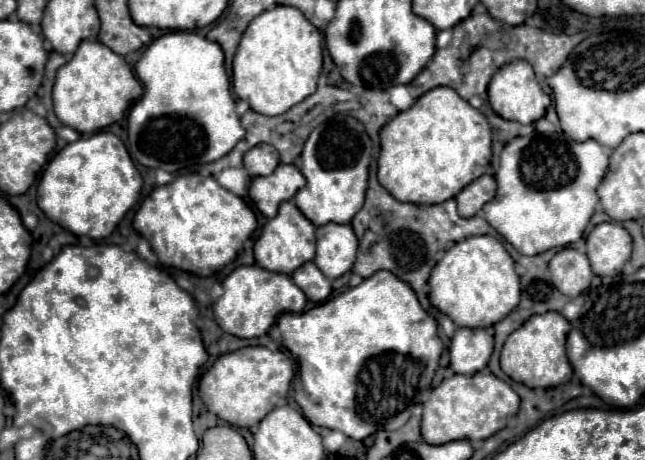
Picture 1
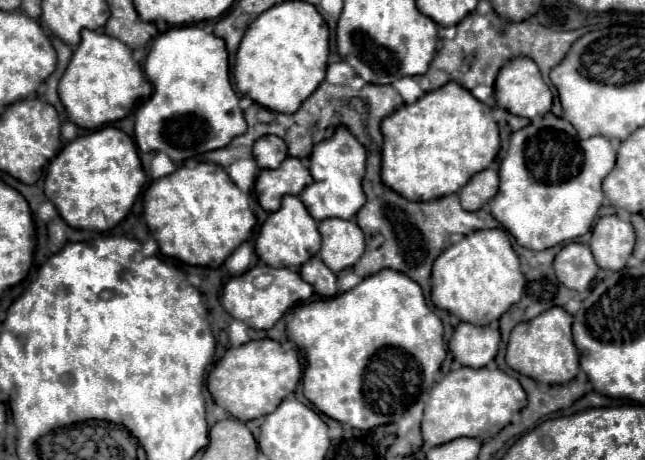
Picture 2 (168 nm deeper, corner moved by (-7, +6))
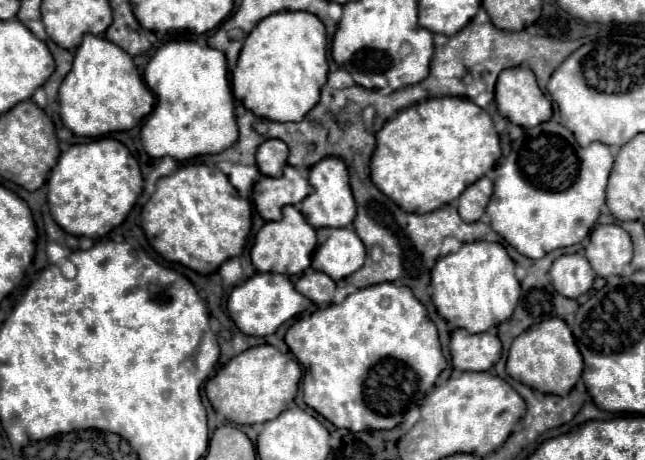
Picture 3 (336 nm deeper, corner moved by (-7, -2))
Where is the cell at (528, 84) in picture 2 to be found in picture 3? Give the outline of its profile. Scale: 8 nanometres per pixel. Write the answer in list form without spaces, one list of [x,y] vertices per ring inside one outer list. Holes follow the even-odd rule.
[[[527,66],[507,68],[499,74],[495,102],[499,114],[521,128],[539,126],[551,118],[551,102],[545,98],[535,82],[535,74]]]

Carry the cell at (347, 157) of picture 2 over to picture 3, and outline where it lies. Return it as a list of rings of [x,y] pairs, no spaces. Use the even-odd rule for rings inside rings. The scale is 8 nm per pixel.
[[[323,158],[321,162],[317,162],[309,170],[309,184],[311,184],[313,192],[301,204],[297,204],[297,208],[305,216],[305,220],[313,228],[325,228],[325,226],[345,228],[345,226],[351,226],[351,222],[355,218],[355,200],[353,200],[351,186],[349,186],[349,172],[347,172],[347,166],[343,164],[343,160]]]

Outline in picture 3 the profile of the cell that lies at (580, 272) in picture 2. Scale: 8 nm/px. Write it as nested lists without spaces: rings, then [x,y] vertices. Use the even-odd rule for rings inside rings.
[[[565,254],[549,270],[553,288],[567,298],[583,296],[595,280],[595,272],[583,254]]]

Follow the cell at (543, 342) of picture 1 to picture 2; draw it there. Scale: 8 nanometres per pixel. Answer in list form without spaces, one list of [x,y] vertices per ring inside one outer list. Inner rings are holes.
[[[555,306],[541,316],[521,322],[513,328],[507,346],[507,364],[523,376],[529,376],[543,384],[565,384],[573,380],[579,372],[577,350],[573,348],[571,338],[571,324],[573,316],[563,308]]]

